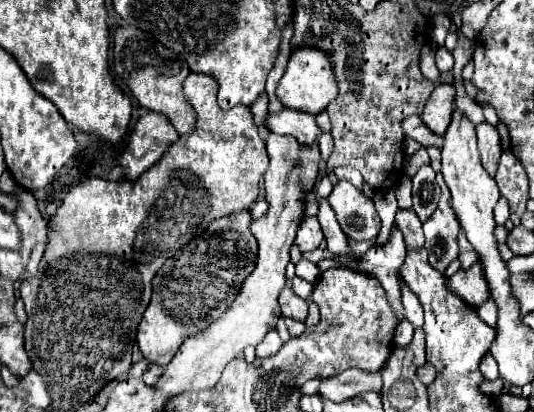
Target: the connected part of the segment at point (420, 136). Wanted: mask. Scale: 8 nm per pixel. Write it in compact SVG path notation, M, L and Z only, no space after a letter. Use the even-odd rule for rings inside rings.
M408 116L404 122L404 134L414 138L416 142L420 142L422 146L438 146L444 144L444 136L436 136L432 134L432 130L426 128L426 124L420 120L420 116Z

